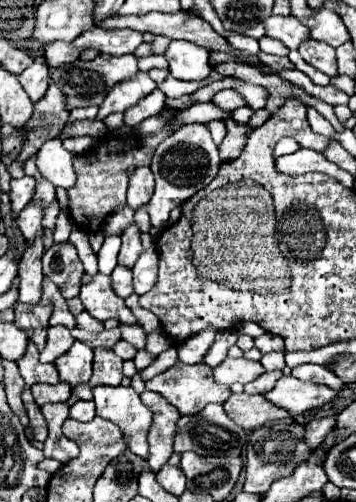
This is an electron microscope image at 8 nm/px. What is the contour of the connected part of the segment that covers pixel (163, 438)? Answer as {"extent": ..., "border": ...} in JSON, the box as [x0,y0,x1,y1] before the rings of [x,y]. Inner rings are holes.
{"extent":[141,391,181,473],"border":[[[145,391],[141,395],[141,401],[153,411],[153,423],[151,423],[149,437],[147,437],[149,441],[147,463],[157,473],[173,453],[173,437],[177,433],[177,421],[181,415],[173,405],[169,405],[157,393]]]}

